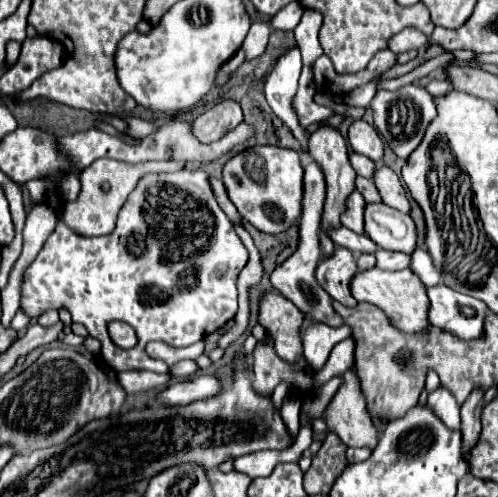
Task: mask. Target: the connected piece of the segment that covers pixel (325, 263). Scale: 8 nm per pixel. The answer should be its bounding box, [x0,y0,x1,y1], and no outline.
[316,248,358,306]

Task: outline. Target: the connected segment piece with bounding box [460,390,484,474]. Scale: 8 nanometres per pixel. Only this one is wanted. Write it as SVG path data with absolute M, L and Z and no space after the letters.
M474 390L472 396L462 404L462 462L466 468L466 474L470 474L470 466L468 466L468 456L472 452L472 448L478 444L480 432L482 432L482 424L480 424L480 412L482 412L482 390Z

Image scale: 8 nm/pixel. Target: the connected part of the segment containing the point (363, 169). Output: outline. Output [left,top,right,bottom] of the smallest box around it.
[350,154,376,178]

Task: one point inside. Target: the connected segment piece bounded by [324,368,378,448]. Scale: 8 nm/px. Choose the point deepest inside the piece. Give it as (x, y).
(346, 415)

